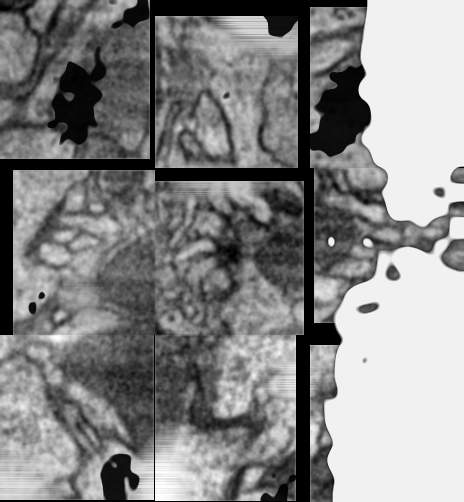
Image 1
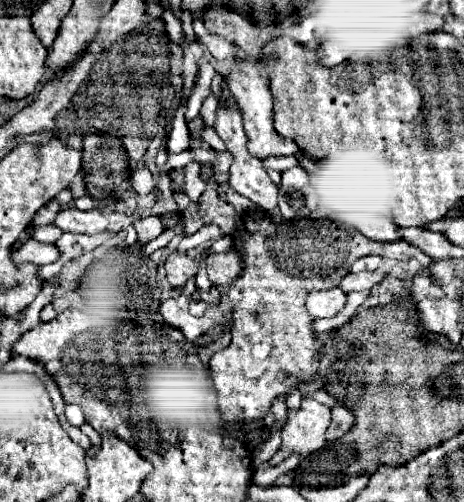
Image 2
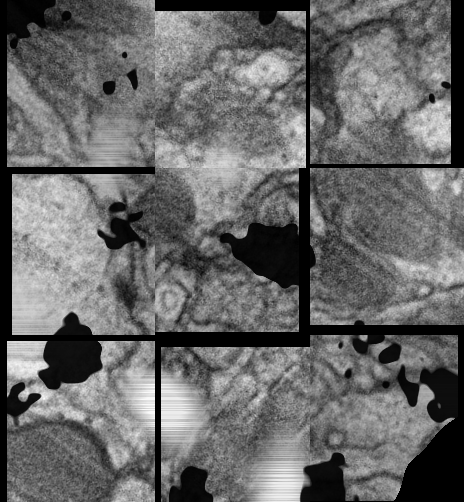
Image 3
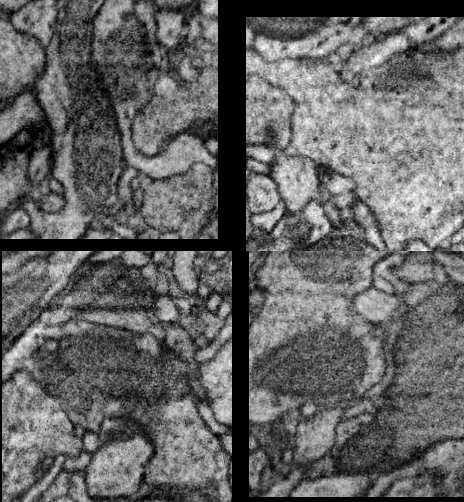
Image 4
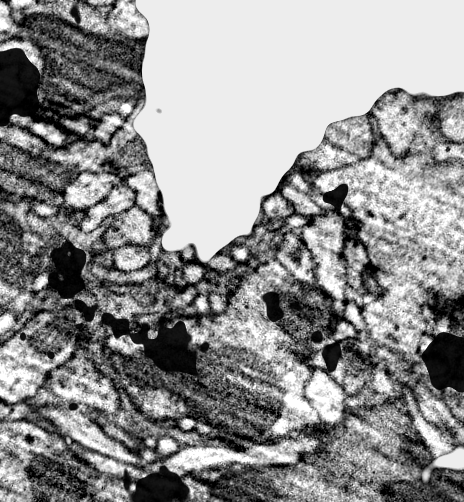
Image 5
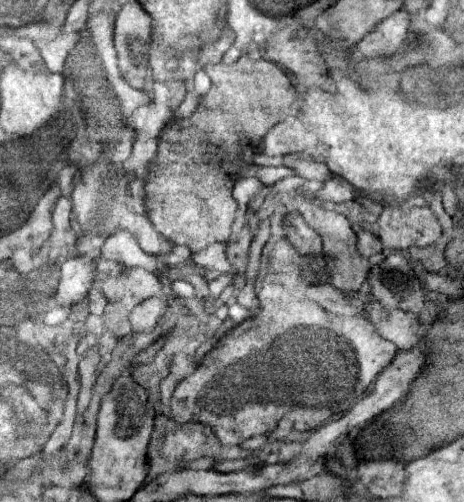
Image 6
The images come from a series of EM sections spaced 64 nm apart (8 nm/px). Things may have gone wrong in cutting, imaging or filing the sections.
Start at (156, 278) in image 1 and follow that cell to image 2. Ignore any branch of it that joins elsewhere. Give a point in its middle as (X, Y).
(179, 268)

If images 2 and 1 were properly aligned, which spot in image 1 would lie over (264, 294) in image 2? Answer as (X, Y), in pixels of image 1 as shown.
(258, 307)

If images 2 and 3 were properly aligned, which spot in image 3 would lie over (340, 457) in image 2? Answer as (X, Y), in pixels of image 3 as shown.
(250, 30)

